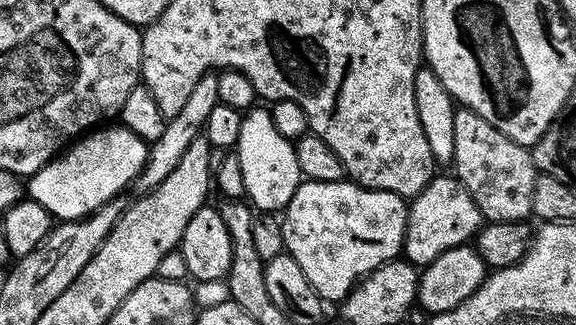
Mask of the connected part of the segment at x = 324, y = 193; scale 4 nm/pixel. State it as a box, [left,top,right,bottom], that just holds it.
[280,179,408,305]

